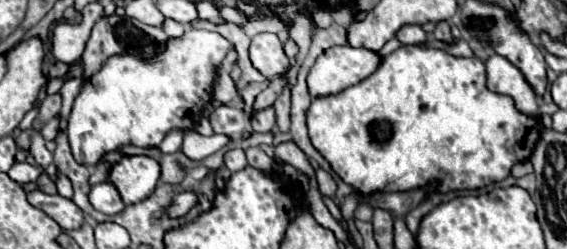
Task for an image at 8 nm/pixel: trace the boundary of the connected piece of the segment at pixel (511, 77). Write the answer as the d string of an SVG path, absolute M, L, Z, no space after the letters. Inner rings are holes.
M491 55L487 59L487 87L489 91L509 95L517 111L527 115L537 115L539 103L533 87L525 81L521 71L501 55Z

